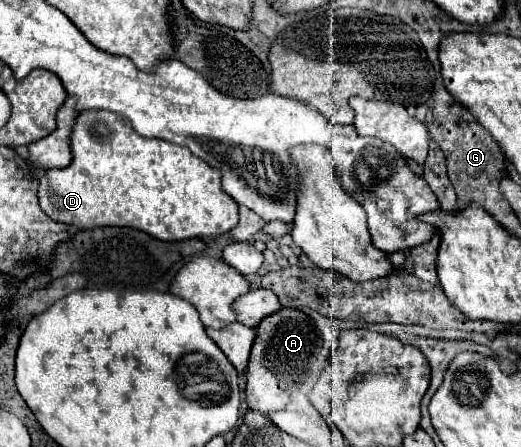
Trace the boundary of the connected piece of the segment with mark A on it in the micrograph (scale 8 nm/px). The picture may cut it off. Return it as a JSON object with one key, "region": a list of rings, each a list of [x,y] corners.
{"region":[[[281,308],[279,312],[267,316],[257,326],[257,338],[251,350],[249,366],[247,366],[247,404],[251,410],[257,410],[261,414],[271,414],[277,410],[283,410],[291,400],[291,390],[297,384],[299,376],[305,374],[317,354],[321,352],[323,336],[315,322],[301,310],[295,308]]]}

